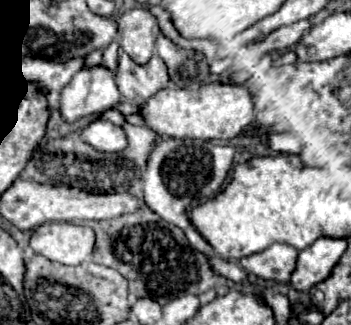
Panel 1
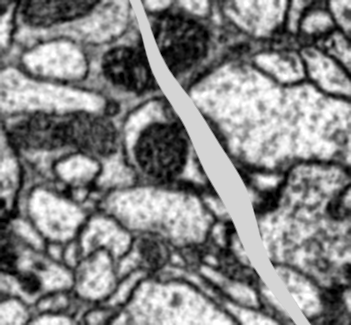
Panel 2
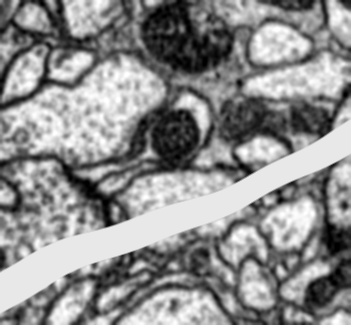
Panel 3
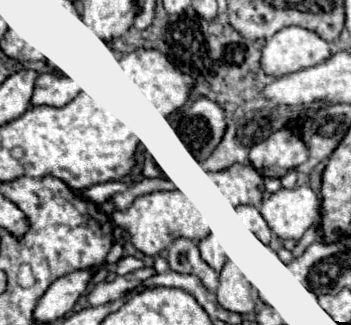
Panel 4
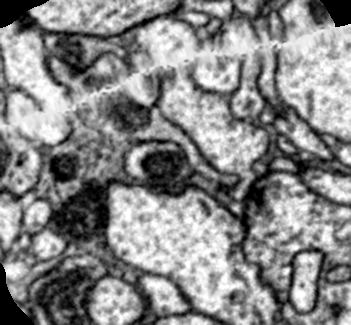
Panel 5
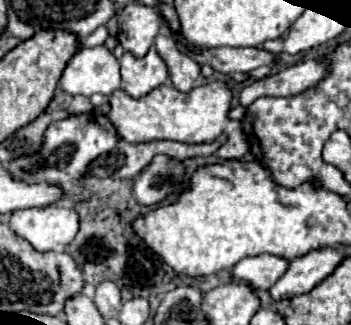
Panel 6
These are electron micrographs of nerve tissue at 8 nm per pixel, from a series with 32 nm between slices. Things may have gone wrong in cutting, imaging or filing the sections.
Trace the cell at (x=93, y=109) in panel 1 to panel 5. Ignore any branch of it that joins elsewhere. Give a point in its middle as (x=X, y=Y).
(x=171, y=40)

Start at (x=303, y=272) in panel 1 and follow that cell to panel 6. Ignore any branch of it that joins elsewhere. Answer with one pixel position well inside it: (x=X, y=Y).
(x=304, y=272)

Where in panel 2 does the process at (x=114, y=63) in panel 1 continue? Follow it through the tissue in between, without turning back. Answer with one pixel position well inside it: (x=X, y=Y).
(x=69, y=253)

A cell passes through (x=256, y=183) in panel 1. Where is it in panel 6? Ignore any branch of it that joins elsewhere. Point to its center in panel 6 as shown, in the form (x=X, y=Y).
(x=227, y=211)

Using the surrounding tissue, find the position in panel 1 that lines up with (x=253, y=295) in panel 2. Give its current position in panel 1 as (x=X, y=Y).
(x=292, y=35)

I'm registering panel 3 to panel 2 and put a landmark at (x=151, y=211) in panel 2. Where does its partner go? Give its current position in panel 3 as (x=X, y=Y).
(x=182, y=193)

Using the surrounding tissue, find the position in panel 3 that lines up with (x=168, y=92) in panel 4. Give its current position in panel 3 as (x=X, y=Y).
(x=151, y=92)

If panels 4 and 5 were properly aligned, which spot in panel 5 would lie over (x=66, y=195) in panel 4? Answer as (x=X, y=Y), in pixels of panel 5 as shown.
(x=255, y=237)

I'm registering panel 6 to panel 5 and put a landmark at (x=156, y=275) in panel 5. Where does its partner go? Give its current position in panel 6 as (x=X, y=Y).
(x=236, y=263)

